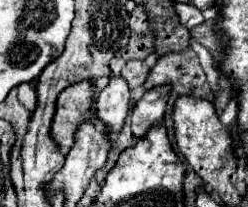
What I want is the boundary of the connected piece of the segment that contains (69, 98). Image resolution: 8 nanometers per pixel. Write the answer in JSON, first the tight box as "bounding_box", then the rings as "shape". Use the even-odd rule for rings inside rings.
{"bounding_box":[51,79,95,155],"shape":[[[85,79],[81,83],[75,83],[67,87],[57,101],[57,113],[51,127],[51,135],[55,143],[61,147],[61,153],[67,155],[67,151],[75,143],[75,133],[79,125],[83,125],[87,119],[91,119],[95,111],[95,91],[93,91],[93,79]]]}

